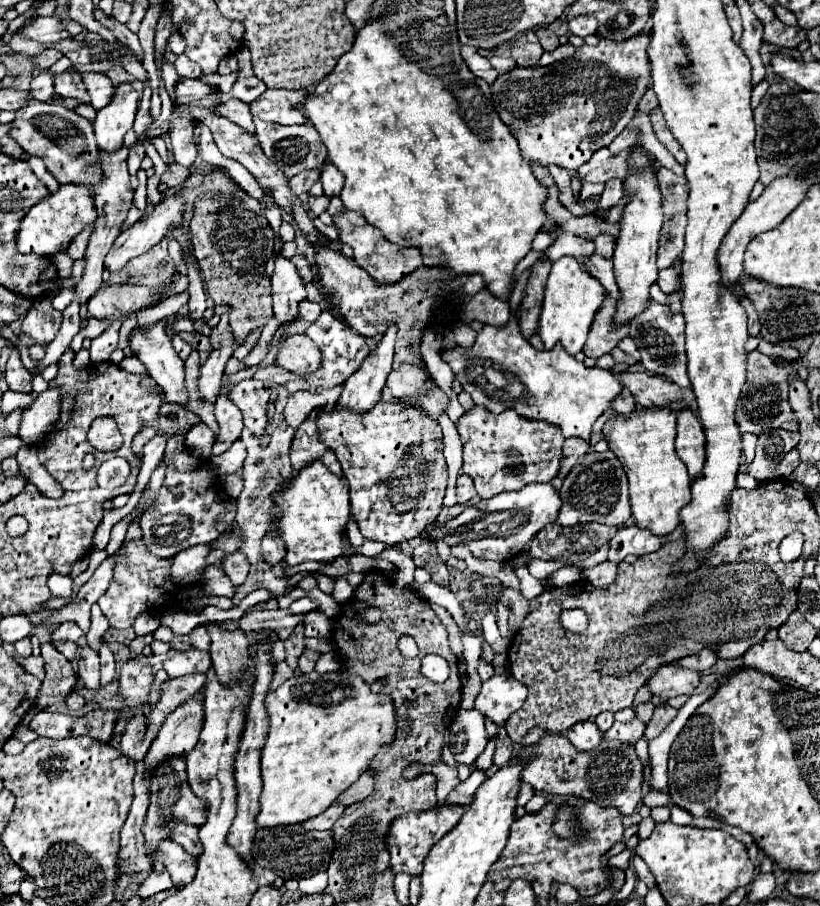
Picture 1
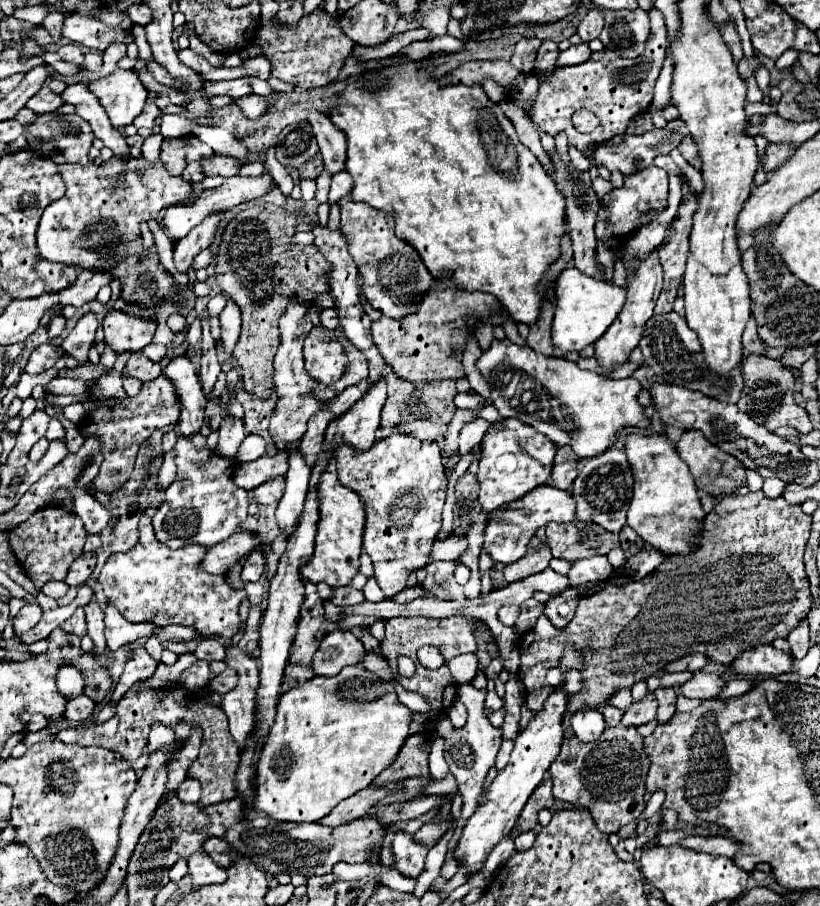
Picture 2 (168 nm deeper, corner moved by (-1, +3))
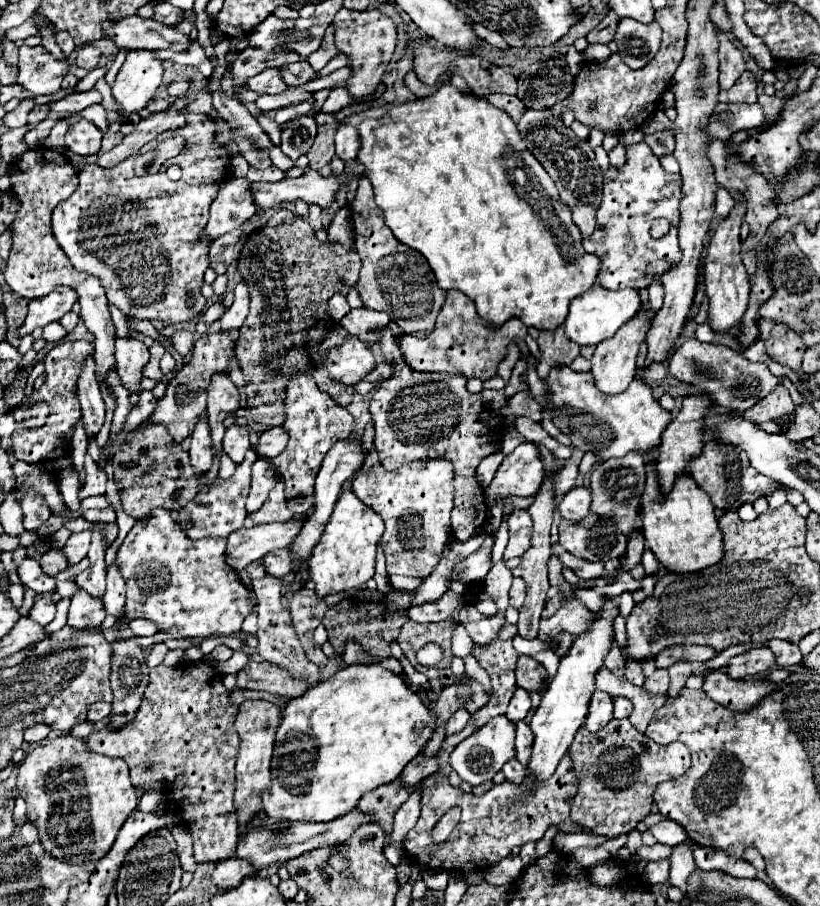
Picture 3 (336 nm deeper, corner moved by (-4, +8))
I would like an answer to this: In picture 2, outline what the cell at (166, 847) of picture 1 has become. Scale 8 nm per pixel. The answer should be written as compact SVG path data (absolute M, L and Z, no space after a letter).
M196 852L188 856L188 868L190 876L196 888L210 886L210 884L222 884L228 878L228 872L224 866L218 866L206 852Z

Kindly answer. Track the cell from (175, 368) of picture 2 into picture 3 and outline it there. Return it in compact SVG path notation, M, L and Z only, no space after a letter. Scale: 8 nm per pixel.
M205 415L199 417L199 423L195 425L191 433L191 449L189 449L191 465L195 467L195 473L207 473L211 467L213 459L213 449L211 449L211 433L209 433L209 423L205 421Z

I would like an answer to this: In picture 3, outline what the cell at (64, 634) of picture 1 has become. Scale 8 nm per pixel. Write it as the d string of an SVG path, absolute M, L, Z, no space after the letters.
M79 591L71 597L71 607L67 615L67 625L77 629L99 627L105 619L105 609L99 599L93 599L87 591Z

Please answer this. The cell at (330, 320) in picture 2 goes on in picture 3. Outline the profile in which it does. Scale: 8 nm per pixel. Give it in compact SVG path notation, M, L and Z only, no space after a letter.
M359 307L359 309L351 309L339 323L351 335L361 335L365 331L379 329L379 327L387 325L389 321L391 321L391 317L387 313L377 313L377 311L371 311L367 307Z

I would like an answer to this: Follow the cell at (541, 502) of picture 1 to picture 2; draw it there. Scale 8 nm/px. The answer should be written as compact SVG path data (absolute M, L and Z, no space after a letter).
M538 486L538 490L532 490L518 502L510 502L506 510L492 512L492 520L488 522L484 532L484 550L496 562L502 564L518 562L520 558L526 556L526 546L540 526L548 522L572 522L572 520L576 520L576 502L572 494L552 486Z

